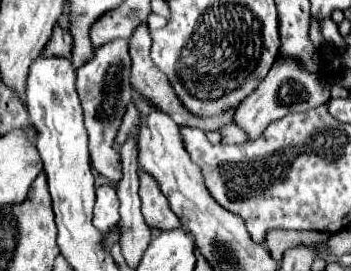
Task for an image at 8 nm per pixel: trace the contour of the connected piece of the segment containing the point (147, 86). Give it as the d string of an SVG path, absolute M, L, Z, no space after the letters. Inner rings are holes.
M141 22L135 32L131 34L131 38L127 40L129 44L129 54L131 54L131 84L135 90L139 90L145 98L151 100L153 106L159 106L165 114L169 114L177 124L187 124L187 126L197 126L205 132L209 130L221 130L223 126L227 124L235 124L235 110L237 108L229 108L217 116L211 116L211 118L201 118L201 116L195 116L193 112L189 112L183 102L179 100L179 96L175 94L175 90L171 90L171 84L167 80L167 76L161 74L161 70L151 62L151 56L149 56L149 48L151 48L151 36L149 36L149 28L147 28L147 22Z

